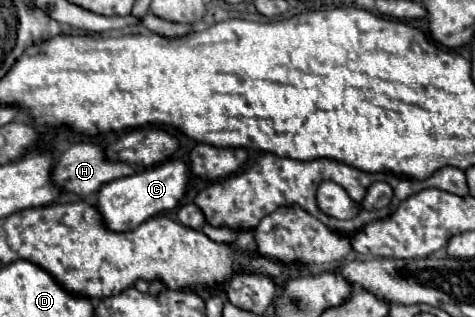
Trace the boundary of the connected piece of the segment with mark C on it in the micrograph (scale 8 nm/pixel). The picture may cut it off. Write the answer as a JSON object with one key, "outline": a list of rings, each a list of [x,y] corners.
{"outline":[[[170,159],[152,169],[144,169],[144,171],[138,171],[136,175],[122,177],[122,179],[102,185],[102,189],[98,191],[100,199],[98,199],[96,207],[102,213],[108,229],[118,231],[118,233],[132,231],[146,219],[150,219],[162,211],[174,209],[178,205],[178,201],[186,195],[188,183],[190,183],[188,163],[182,159]]]}

